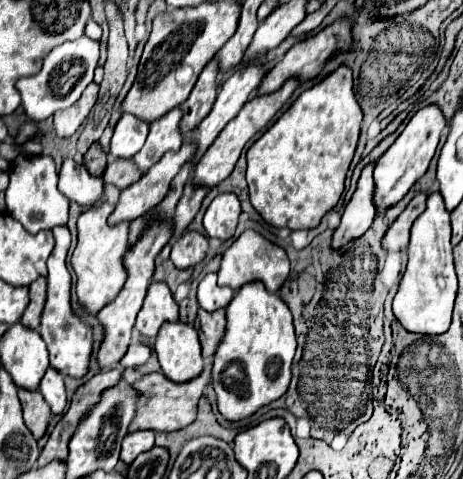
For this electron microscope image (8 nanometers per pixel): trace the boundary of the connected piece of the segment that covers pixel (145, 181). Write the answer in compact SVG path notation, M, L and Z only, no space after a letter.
M184 143L180 151L166 153L156 165L152 165L152 169L146 175L142 175L138 183L130 185L120 193L116 209L108 217L108 223L116 225L122 221L132 221L150 211L150 207L158 205L168 193L170 181L174 179L182 163L186 163L192 157L192 151L194 147L190 143Z

